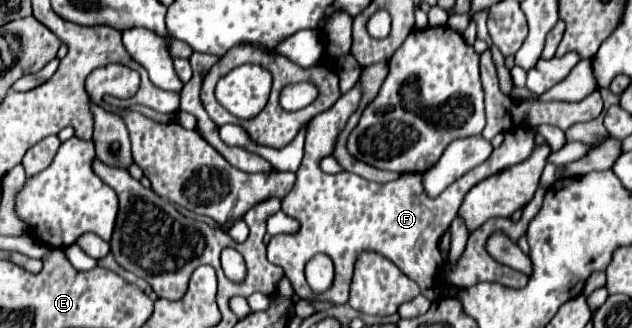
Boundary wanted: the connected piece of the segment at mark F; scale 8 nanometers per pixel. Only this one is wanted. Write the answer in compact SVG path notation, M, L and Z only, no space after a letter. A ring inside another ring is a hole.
M354 85L346 95L342 95L328 111L320 113L308 123L304 159L300 169L296 171L294 189L282 199L282 211L300 223L296 233L274 235L268 243L266 257L272 265L284 269L284 275L290 279L294 293L312 303L332 303L344 305L350 299L350 281L354 259L360 251L372 249L388 257L406 277L420 285L422 295L430 301L438 297L436 275L444 263L440 255L440 237L448 231L452 219L456 217L464 195L478 181L504 171L510 165L524 161L534 149L534 131L530 127L514 127L504 133L504 141L500 147L492 151L492 155L470 173L464 173L458 181L448 185L438 197L426 197L422 189L422 173L404 173L398 181L392 183L370 183L352 173L324 173L318 163L322 157L332 155L332 147L336 143L338 133L344 129L348 117L356 111L360 101L360 87ZM316 253L326 253L334 261L334 283L328 291L314 295L304 277L304 265Z

